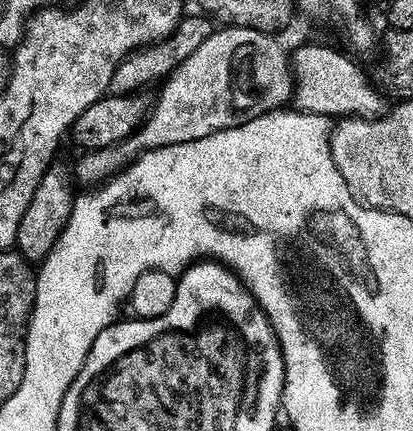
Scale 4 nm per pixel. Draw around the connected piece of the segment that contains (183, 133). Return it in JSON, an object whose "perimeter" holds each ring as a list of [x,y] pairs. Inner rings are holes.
{"perimeter":[[[220,27],[175,67],[174,72],[162,81],[159,97],[153,100],[146,120],[139,125],[134,136],[116,144],[114,148],[96,148],[88,151],[75,164],[73,176],[83,186],[93,186],[104,178],[120,171],[132,158],[153,148],[164,148],[181,142],[193,142],[214,132],[233,128],[240,123],[241,115],[235,109],[235,60],[259,60],[259,96],[271,99],[270,107],[282,109],[292,99],[293,77],[288,49],[283,49],[269,32],[252,28]]]}

